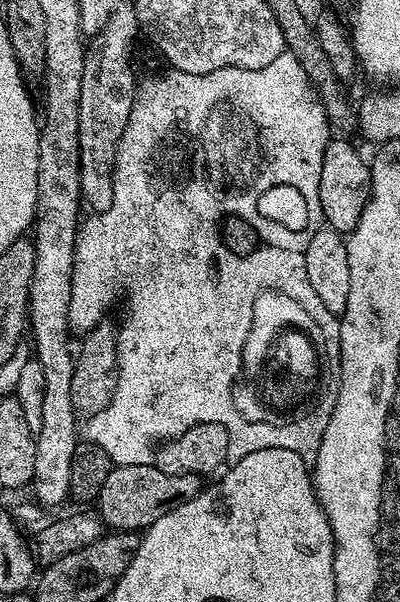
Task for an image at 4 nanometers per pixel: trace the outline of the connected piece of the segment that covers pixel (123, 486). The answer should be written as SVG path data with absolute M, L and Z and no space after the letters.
M125 463L115 466L106 478L98 496L98 514L112 531L143 531L162 515L174 511L182 503L195 497L202 488L198 473L166 475L155 463Z

